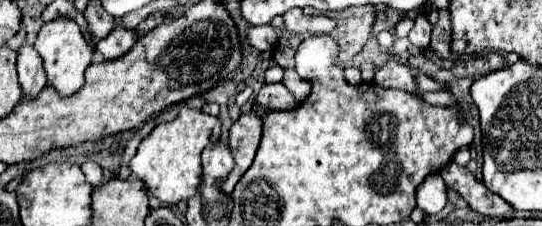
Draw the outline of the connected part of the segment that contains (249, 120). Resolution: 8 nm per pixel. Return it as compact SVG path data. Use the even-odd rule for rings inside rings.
M248 110L244 112L230 128L230 150L234 154L234 170L228 174L226 180L220 182L220 188L224 188L224 192L230 192L234 190L234 186L238 184L238 180L244 176L244 172L250 168L252 160L254 160L254 154L258 150L258 144L260 144L260 134L262 134L262 128L260 128L260 118L256 112Z

